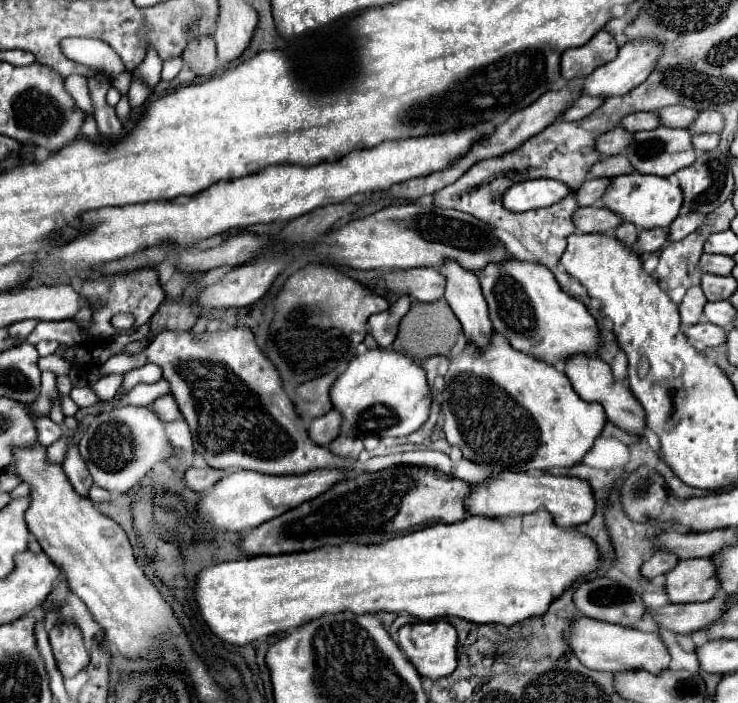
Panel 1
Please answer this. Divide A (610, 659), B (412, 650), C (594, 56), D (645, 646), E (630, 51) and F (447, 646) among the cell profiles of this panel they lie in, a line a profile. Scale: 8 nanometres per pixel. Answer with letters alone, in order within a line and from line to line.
A D
B F
C
E

